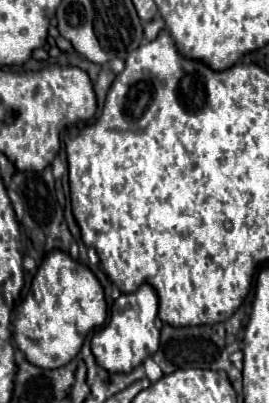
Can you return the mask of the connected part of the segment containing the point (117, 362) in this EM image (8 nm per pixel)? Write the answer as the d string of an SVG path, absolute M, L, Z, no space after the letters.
M141 285L135 293L121 295L113 307L111 317L105 329L99 329L91 339L91 351L97 365L109 373L131 373L137 365L143 363L149 355L159 349L159 329L155 327L157 319L157 293L151 285Z

